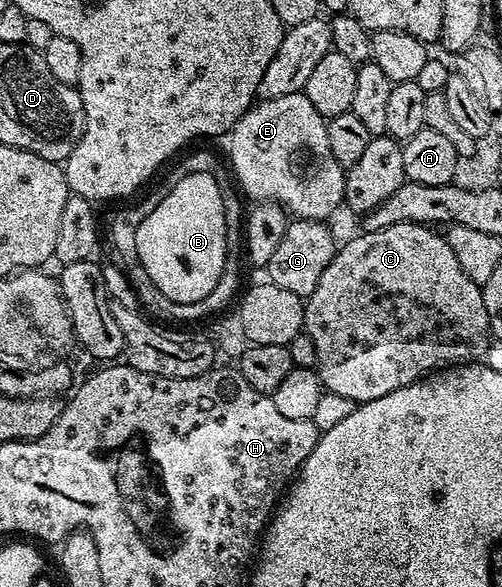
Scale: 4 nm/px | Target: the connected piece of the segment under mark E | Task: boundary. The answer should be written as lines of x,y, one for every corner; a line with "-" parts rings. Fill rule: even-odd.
300,92
256,101
241,116
241,120
235,122
235,127
230,130
227,140
231,170
235,173
240,188
249,197
255,198
251,200
274,202
295,218
316,220
330,219
330,214
338,206
344,205
343,193
347,179
345,168
329,148
327,119
321,116
321,112
317,112
317,108
313,108
313,104
309,104
306,94

